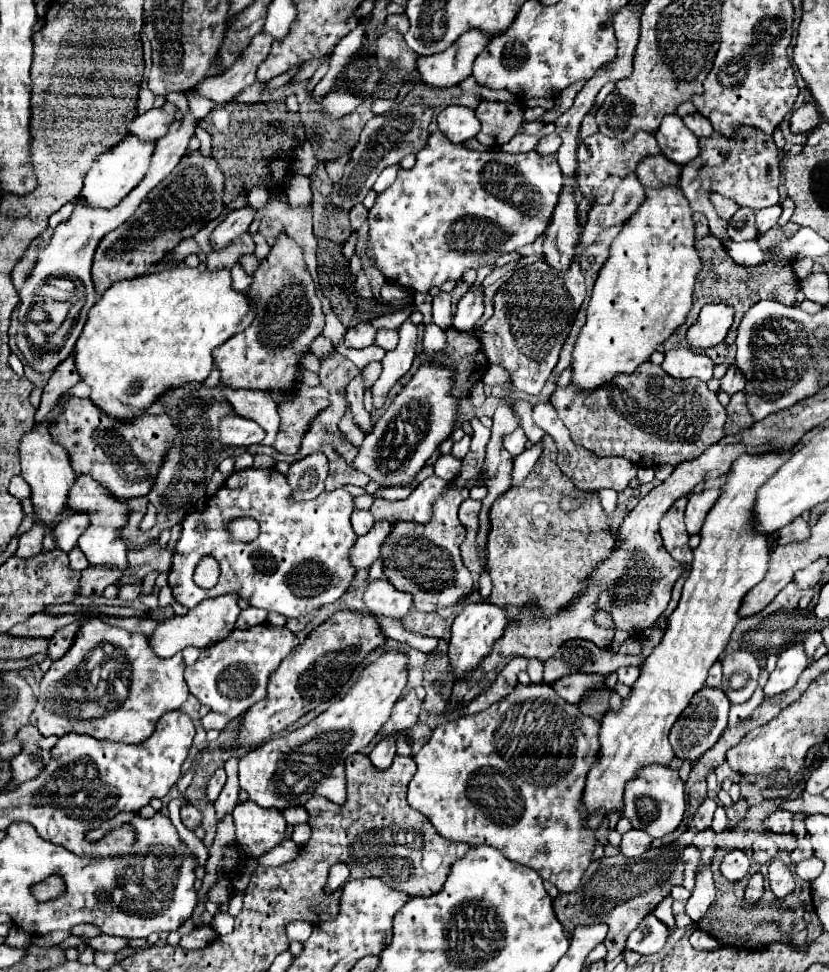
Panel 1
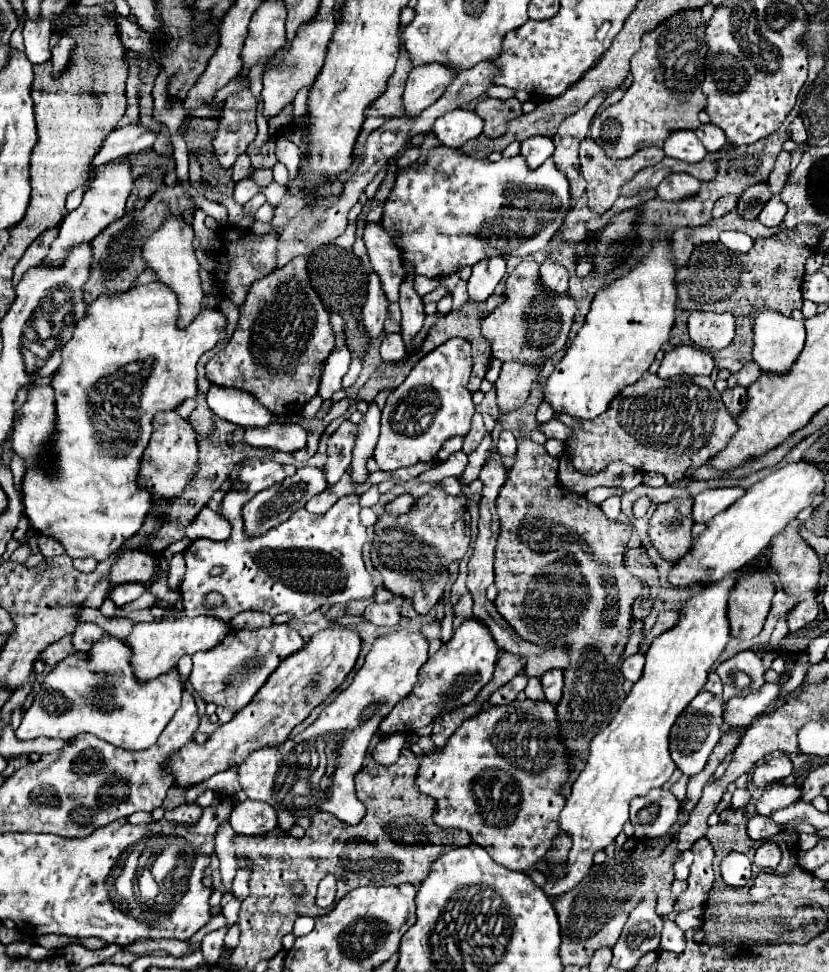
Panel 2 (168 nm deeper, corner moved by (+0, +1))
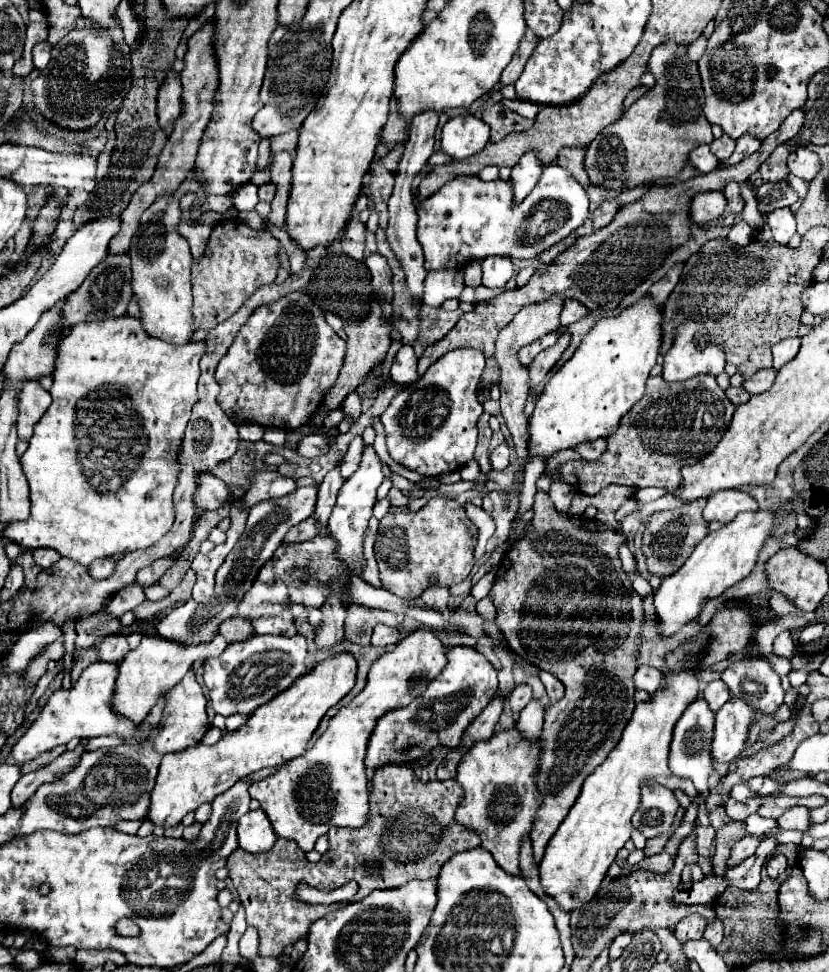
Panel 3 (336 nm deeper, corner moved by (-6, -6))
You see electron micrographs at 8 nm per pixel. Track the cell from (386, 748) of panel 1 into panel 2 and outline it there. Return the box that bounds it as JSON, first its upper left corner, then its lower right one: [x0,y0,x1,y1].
[372,732,406,766]

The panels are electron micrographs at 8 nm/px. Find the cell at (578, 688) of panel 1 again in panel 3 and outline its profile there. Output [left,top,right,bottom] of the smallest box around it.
[540,671,564,703]

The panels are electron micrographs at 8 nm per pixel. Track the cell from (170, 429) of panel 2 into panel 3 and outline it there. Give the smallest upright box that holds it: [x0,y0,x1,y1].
[194,473,238,509]

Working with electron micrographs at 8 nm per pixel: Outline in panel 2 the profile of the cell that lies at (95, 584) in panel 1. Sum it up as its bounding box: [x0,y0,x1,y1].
[110,550,158,588]

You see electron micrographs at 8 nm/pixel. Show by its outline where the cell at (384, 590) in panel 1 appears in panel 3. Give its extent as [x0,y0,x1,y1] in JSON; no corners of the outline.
[370,625,400,647]

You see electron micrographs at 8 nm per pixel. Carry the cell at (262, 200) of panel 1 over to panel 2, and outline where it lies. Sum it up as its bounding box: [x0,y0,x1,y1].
[252,168,272,186]

